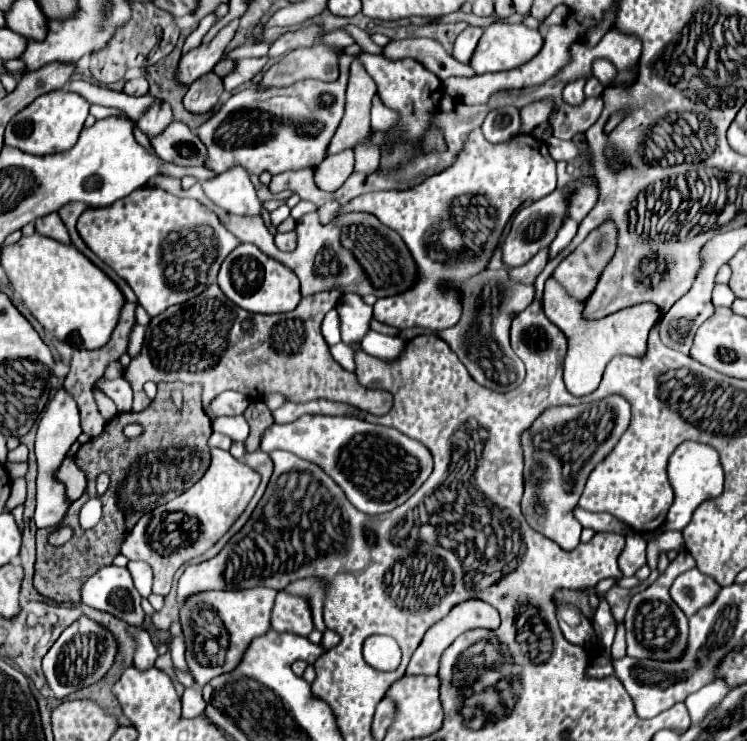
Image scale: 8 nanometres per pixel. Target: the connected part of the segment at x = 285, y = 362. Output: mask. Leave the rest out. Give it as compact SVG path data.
M212 284L200 296L196 296L184 304L170 306L166 312L162 312L150 320L142 352L136 358L132 358L132 362L124 370L124 378L130 382L132 392L134 392L132 410L142 412L150 404L150 400L146 398L146 394L142 390L144 382L148 382L148 380L154 380L154 382L180 380L180 382L188 382L188 384L192 384L192 382L202 384L202 404L205 411L220 392L236 390L252 400L264 398L270 392L278 392L290 402L310 402L310 400L324 398L330 402L350 404L350 406L370 412L370 414L386 414L392 406L390 394L386 394L384 390L370 390L358 386L354 374L342 370L342 366L338 366L338 362L334 362L334 358L330 358L328 344L324 342L324 338L320 334L320 322L322 322L324 314L336 306L340 296L342 294L338 290L324 290L324 292L302 298L300 304L296 306L296 310L292 310L292 312L252 314L252 312L242 310L234 302L230 302L222 294L218 284Z

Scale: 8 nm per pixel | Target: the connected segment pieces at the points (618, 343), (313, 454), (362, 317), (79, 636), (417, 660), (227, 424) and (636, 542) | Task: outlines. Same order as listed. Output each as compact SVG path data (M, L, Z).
M550 276L546 280L542 298L543 310L548 320L556 324L568 338L568 354L564 360L564 384L570 394L586 396L592 394L600 380L606 364L618 355L642 356L646 352L646 338L650 328L658 322L660 310L654 304L638 304L620 310L618 320L588 320L584 318L584 300L576 300L568 290Z
M304 414L288 424L272 424L260 442L260 450L286 450L302 460L318 464L364 514L376 516L404 504L430 476L432 454L418 440L352 416Z
M344 294L336 306L340 316L342 342L356 346L368 332L368 322L372 318L372 306L368 306L358 294Z
M86 616L78 618L72 626L68 626L60 634L60 638L54 642L54 646L48 650L48 654L42 660L42 670L52 688L54 698L62 700L72 692L102 680L106 672L112 668L116 654L118 654L118 642L110 630L106 630L102 624Z
M470 600L470 602L464 602L464 604L458 604L450 610L450 614L446 618L442 618L440 622L436 622L424 636L422 644L416 648L416 652L412 654L412 660L406 668L406 676L432 676L438 672L438 662L440 662L440 656L442 652L464 632L468 630L474 630L474 628L488 628L488 630L494 630L496 626L500 624L500 618L498 618L498 612L494 608L490 608L486 602L480 602L480 600Z
M234 416L234 418L216 418L212 422L212 428L216 432L222 432L230 436L234 442L244 442L248 436L248 422L244 416Z
M630 530L626 534L626 546L620 554L620 570L624 572L624 576L634 576L634 572L644 566L644 558L646 558L644 538L638 532Z

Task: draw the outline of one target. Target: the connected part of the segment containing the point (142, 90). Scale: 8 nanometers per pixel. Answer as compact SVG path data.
M138 78L138 80L128 80L124 86L124 94L128 96L144 96L148 92L148 82L146 78Z

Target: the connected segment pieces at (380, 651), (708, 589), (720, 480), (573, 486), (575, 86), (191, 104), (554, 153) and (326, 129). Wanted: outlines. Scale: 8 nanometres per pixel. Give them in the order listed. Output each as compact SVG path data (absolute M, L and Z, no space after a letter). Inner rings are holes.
M390 636L368 637L363 645L363 656L376 670L396 670L400 666L400 648Z
M694 568L690 572L680 574L672 582L670 596L686 616L692 616L696 610L708 606L716 598L718 590L720 586L714 580L704 578L704 574L700 574L698 568Z
M693 441L683 442L670 456L666 472L668 472L670 486L674 490L674 501L668 512L668 518L666 518L668 530L682 530L690 522L694 510L704 500L716 498L724 490L724 471L720 464L719 454L708 444ZM692 460L704 460L706 464L694 464Z
M616 394L590 404L552 406L534 420L526 434L520 436L526 478L522 514L536 532L556 542L562 550L574 550L580 544L582 526L572 516L572 510L582 496L586 478L590 476L594 466L602 462L602 458L606 458L606 454L616 446L628 424L630 402L624 396Z
M580 78L580 80L574 80L574 82L568 82L562 90L562 98L564 102L568 104L580 104L584 100L584 84L586 84L586 78Z
M208 72L188 86L186 96L184 96L184 108L194 114L210 112L216 106L218 96L222 92L224 92L222 78L214 72Z
M551 136L546 145L550 156L556 162L560 162L560 160L564 160L564 162L576 160L576 144L572 140L558 140L558 138Z
M340 54L340 78L336 82L302 80L266 92L260 92L258 84L240 88L198 126L198 138L206 144L206 158L216 158L216 166L246 166L256 176L262 172L276 176L288 170L318 166L344 114L350 62L352 56Z

